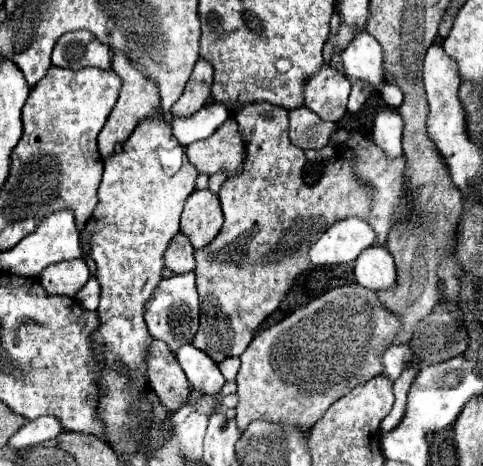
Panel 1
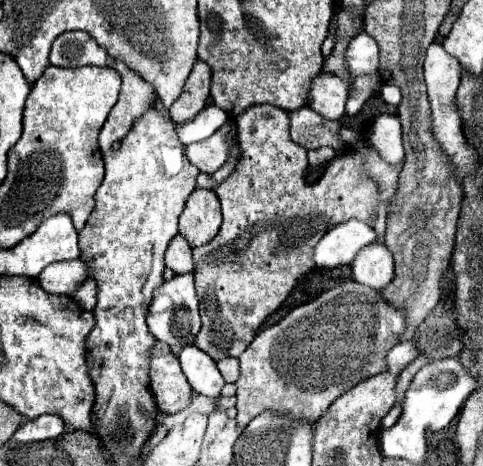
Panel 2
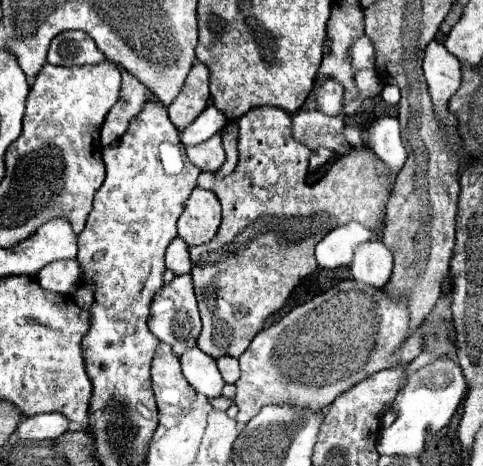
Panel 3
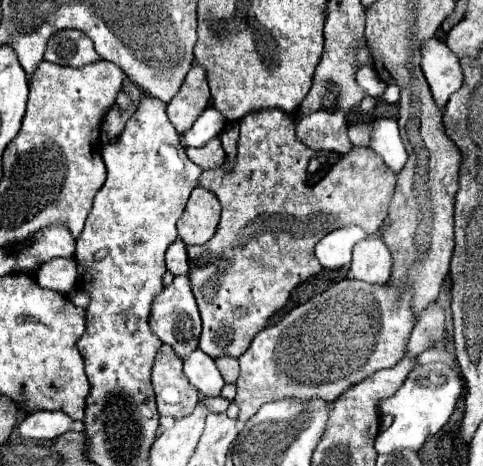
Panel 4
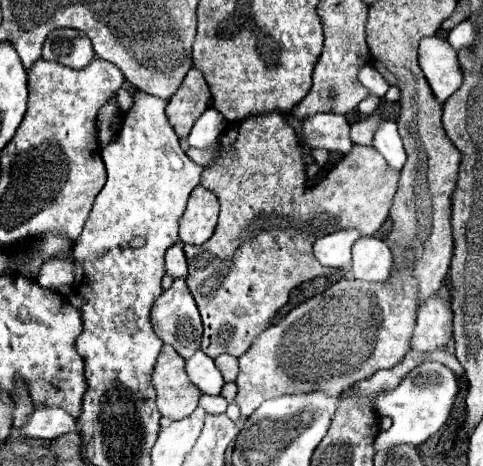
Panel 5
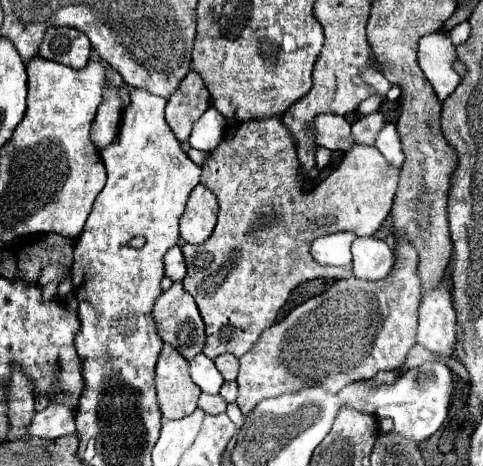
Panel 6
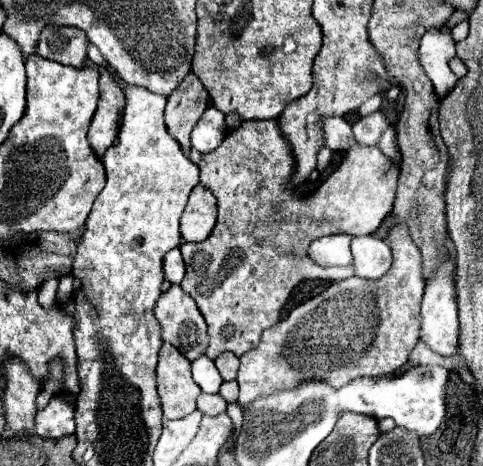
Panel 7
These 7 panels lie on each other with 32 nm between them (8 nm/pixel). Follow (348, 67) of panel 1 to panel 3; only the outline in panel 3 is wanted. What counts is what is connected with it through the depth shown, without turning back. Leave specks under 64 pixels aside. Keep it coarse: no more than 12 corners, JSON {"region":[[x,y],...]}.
{"region":[[368,36],[350,46],[354,72],[376,68],[376,48]]}

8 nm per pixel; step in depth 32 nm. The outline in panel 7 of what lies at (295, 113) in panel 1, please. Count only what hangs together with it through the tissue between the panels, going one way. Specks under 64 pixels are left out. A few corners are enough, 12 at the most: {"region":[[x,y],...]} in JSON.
{"region":[[324,116],[322,142],[330,150],[356,144],[344,118]]}

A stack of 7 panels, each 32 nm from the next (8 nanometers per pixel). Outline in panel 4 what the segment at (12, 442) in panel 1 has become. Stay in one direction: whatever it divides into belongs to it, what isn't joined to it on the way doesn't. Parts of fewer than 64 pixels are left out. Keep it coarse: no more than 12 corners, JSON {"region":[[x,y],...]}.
{"region":[[34,412],[20,438],[56,438],[72,428],[64,412]]}

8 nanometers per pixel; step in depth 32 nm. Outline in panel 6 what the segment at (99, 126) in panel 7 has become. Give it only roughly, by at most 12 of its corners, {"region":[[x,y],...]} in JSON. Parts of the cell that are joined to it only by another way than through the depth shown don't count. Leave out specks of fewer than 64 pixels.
{"region":[[106,92],[92,124],[92,142],[104,150],[116,138],[122,100]]}

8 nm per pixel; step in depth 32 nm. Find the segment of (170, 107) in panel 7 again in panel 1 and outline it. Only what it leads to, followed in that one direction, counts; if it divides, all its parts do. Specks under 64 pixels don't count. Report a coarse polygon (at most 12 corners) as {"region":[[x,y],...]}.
{"region":[[198,60],[172,116],[192,116],[210,100],[214,68]]}

